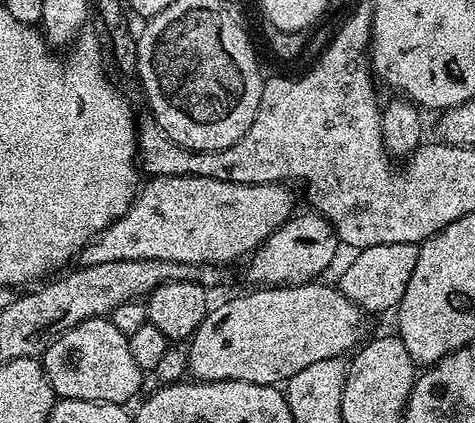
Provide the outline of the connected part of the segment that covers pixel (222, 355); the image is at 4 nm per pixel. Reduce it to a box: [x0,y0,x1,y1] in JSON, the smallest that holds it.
[186,280,364,387]

